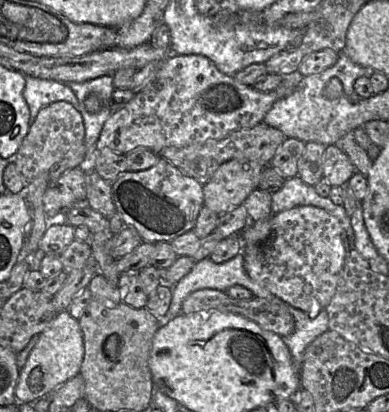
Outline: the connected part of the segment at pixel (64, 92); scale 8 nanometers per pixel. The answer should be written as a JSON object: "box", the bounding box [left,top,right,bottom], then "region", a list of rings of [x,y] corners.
{"box":[23,76,79,123],"region":[[[32,76],[25,77],[23,96],[30,110],[31,123],[43,107],[57,101],[69,102],[79,110],[78,99],[67,84]]]}

